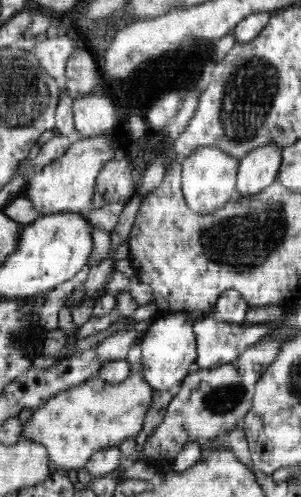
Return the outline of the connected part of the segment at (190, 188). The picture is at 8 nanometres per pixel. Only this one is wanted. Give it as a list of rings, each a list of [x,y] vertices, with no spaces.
[[[217,146],[197,147],[189,157],[182,161],[182,192],[189,209],[197,213],[213,213],[221,209],[229,200],[236,198],[236,179],[240,160],[225,153]]]

